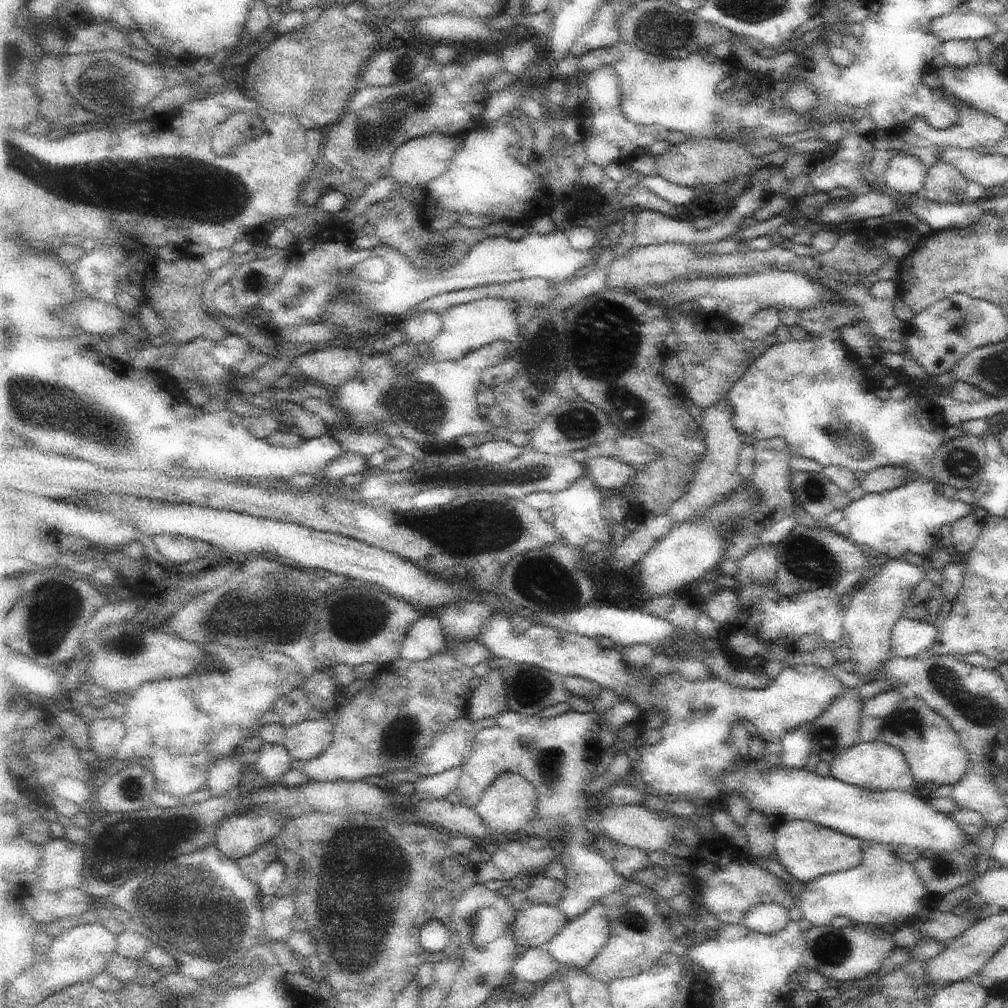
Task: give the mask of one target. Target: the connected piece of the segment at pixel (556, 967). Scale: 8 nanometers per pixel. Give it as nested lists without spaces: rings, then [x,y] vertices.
[[[542,947],[521,950],[512,968],[513,980],[531,982],[533,985],[548,982],[560,971],[560,965],[544,952]]]

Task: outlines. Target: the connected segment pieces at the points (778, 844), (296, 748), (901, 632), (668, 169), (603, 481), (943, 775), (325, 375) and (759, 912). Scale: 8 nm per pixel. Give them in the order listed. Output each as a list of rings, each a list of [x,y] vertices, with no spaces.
[[[790,820],[776,828],[774,850],[778,862],[804,884],[828,874],[860,867],[864,858],[859,839],[806,820]]]
[[[310,719],[286,729],[283,745],[299,764],[313,760],[332,744],[333,724],[330,719]]]
[[[904,615],[892,626],[892,650],[903,658],[925,655],[936,643],[937,627]]]
[[[718,138],[708,140],[687,140],[671,146],[666,154],[654,156],[656,172],[659,176],[680,186],[706,186],[706,184],[722,184],[734,182],[736,176],[753,176],[766,168],[770,158],[754,158],[744,146],[738,142],[722,142]]]
[[[602,456],[588,459],[586,466],[589,476],[596,482],[601,491],[616,492],[616,490],[620,490],[620,493],[639,470],[626,462]]]
[[[918,696],[904,699],[902,706],[888,716],[881,736],[883,741],[898,748],[907,758],[912,776],[920,787],[928,782],[935,784],[936,787],[942,785],[954,787],[968,772],[969,755],[961,744],[958,734],[954,732],[948,720],[929,708]]]
[[[329,347],[308,352],[294,360],[302,376],[324,386],[342,386],[358,376],[362,366],[360,352],[351,347]]]
[[[766,902],[765,904],[758,904],[754,906],[746,918],[744,918],[744,924],[750,930],[760,932],[763,934],[778,934],[782,932],[788,922],[790,922],[789,911],[775,904],[774,902]]]

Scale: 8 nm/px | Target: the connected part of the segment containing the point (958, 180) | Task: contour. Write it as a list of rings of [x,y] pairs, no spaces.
[[[937,160],[928,169],[923,194],[933,202],[958,205],[966,198],[968,180],[956,166]]]

